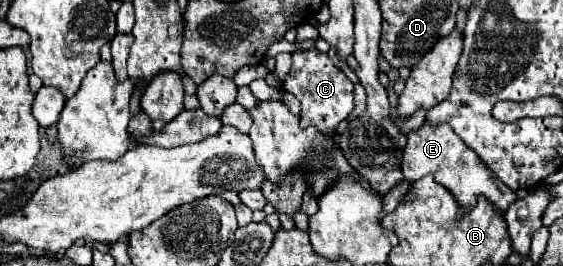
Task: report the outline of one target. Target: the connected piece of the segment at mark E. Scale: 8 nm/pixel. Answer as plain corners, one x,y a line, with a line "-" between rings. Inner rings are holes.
423,124
419,130
415,130
407,136
401,172
403,172
405,180
409,180
409,182
415,182
429,174
435,176
435,180
453,194
453,198
459,206
459,216
467,214
473,208
477,196
485,196
501,212
505,212
517,200
515,192
505,188
505,184
501,184
501,180
497,180
497,176
493,176
485,168
481,158
447,124
441,124
441,126

